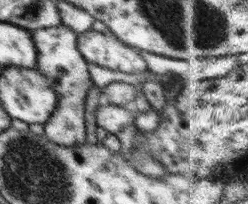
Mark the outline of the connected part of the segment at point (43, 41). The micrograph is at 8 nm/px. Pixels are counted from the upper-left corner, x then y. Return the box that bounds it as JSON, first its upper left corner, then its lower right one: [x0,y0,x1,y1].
[31,27,94,147]

